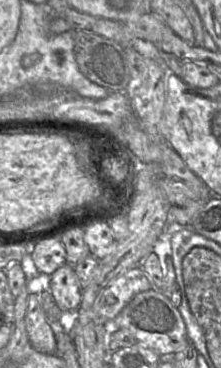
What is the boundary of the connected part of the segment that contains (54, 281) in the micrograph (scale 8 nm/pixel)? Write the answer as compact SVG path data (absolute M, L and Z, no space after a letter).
M64 264L50 275L49 291L62 311L78 310L83 288L74 271L74 266Z

